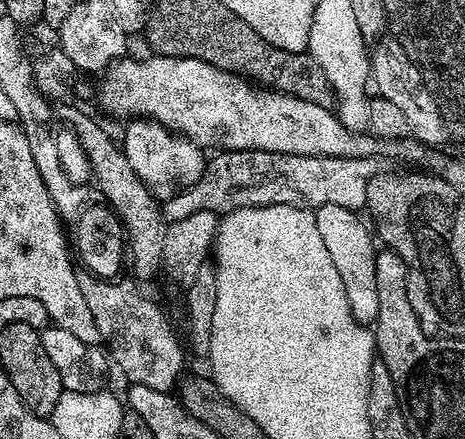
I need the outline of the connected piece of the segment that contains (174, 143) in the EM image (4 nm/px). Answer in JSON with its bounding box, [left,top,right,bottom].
[120,117,207,200]

